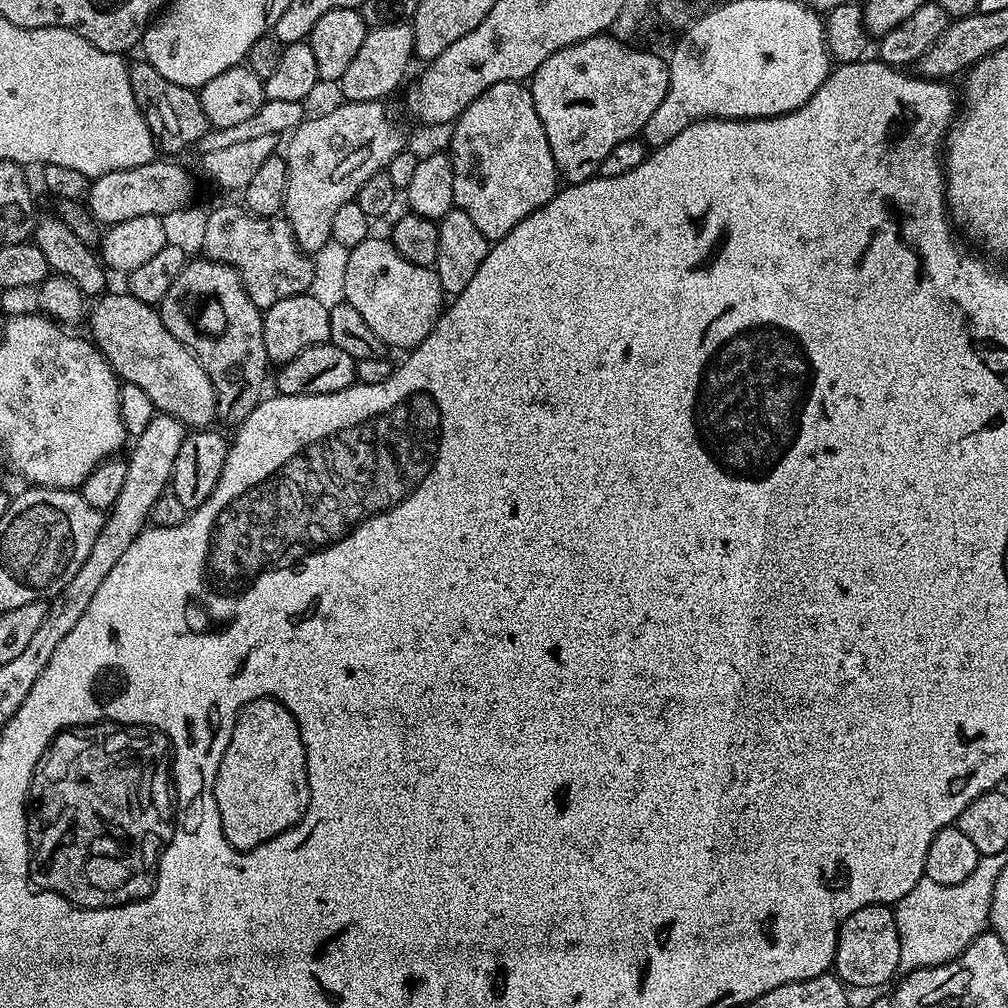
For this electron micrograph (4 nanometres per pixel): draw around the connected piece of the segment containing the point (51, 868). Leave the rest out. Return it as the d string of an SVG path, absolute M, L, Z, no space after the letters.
M101 722L99 724L86 724L78 728L70 728L59 732L55 740L48 746L44 757L38 762L36 773L32 775L32 787L30 789L30 815L28 817L28 875L37 889L46 892L56 892L62 898L66 898L77 908L115 908L117 904L131 904L134 900L145 900L156 889L156 871L160 868L160 856L164 853L164 847L172 836L174 827L174 788L170 783L170 745L167 736L156 728L149 728L143 724L118 724L115 722Z

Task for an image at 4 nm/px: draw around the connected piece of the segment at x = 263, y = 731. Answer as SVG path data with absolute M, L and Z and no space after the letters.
M272 697L245 704L236 716L213 788L223 834L232 848L248 851L292 828L309 808L308 763L297 720Z

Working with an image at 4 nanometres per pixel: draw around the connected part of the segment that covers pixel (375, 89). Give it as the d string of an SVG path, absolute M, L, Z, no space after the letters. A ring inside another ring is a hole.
M397 22L369 28L358 55L350 62L346 74L339 80L345 101L370 102L371 100L387 101L388 95L405 83L404 75L408 67L414 64L414 34L408 22Z

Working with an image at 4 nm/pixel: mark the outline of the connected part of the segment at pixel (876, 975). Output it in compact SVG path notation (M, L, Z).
M887 904L862 906L842 922L836 943L835 975L845 985L856 988L876 988L884 984L900 968L900 943L896 913Z

